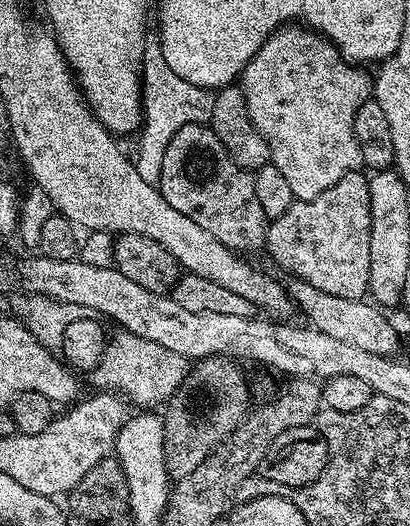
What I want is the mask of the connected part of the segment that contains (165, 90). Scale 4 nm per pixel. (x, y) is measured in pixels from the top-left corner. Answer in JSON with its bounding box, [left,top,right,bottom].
[134,40,215,186]

